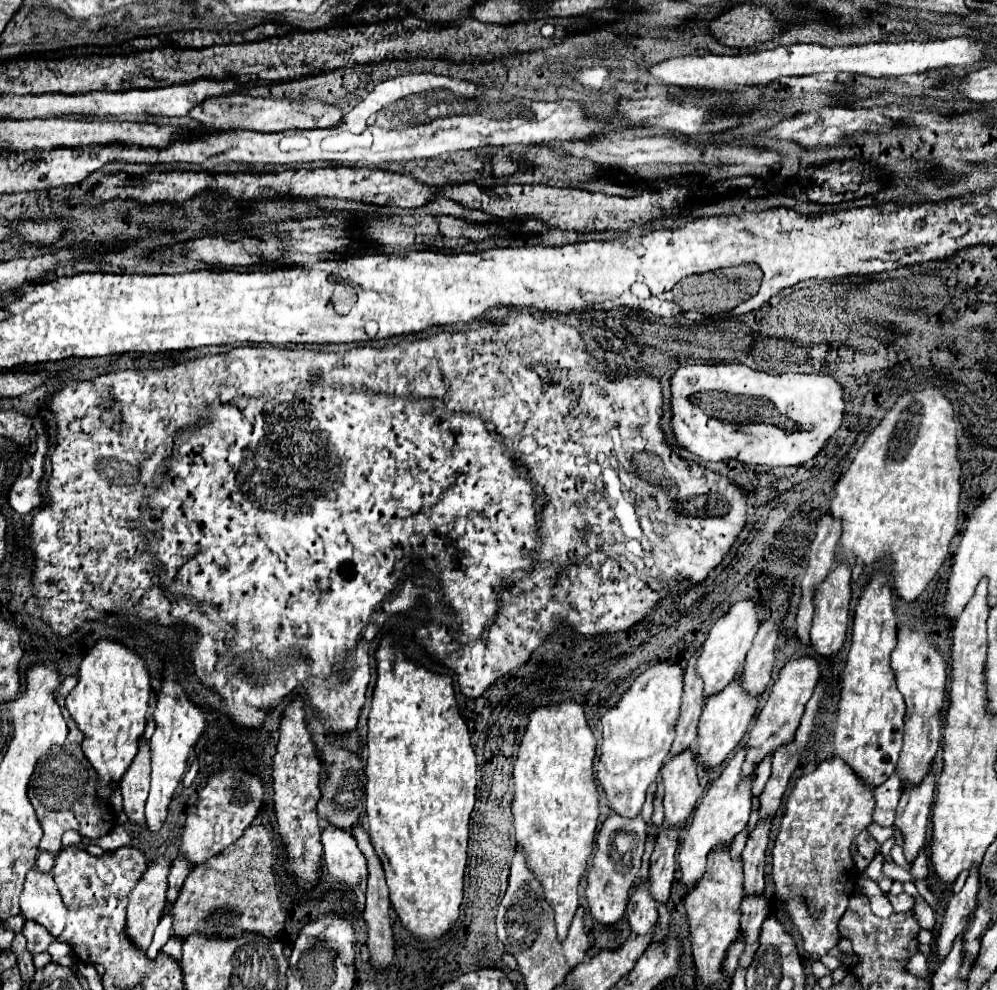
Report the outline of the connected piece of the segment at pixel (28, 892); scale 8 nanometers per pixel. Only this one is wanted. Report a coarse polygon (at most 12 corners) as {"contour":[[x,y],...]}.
{"contour":[[28,873],[20,915],[64,931],[68,907],[50,873]]}

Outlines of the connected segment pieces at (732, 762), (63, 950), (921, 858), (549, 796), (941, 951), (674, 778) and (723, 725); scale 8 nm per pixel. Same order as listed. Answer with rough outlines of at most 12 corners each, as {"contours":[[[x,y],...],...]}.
{"contours":[[[740,747],[682,833],[682,881],[694,887],[706,855],[740,833],[756,773],[742,775]],[[55,942],[47,952],[54,961],[69,955],[71,948],[68,944]],[[920,849],[912,875],[916,879],[928,877],[930,871],[928,851]],[[578,701],[536,707],[514,827],[564,941],[600,815]],[[972,865],[962,891],[948,901],[936,937],[940,961],[964,931],[980,889],[978,865]],[[694,749],[662,765],[664,827],[682,827],[704,789]],[[740,677],[708,697],[698,763],[722,765],[744,739],[758,695]]]}

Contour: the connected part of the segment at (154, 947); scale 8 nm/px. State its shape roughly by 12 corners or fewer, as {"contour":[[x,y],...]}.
{"contour":[[172,909],[160,919],[146,955],[158,955],[172,935]]}

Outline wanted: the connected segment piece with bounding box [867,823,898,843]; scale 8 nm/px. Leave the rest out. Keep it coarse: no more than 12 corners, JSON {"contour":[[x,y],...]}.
{"contour":[[872,823],[869,833],[880,843],[895,836],[894,826],[880,827]]}

